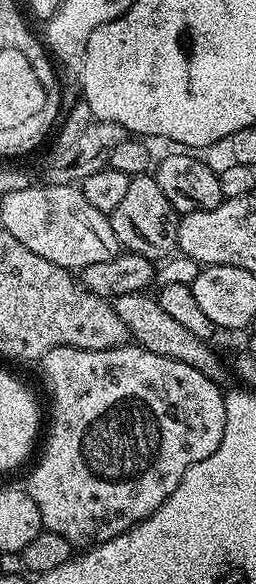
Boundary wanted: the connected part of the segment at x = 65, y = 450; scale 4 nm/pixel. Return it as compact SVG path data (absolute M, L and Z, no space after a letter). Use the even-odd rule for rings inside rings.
M125 342L107 350L56 348L41 357L39 367L49 387L53 421L45 453L29 476L27 491L39 506L44 531L63 534L78 549L107 542L159 510L183 474L195 462L211 458L223 442L226 393L217 389L218 381L207 378L195 366L187 366L187 362L175 362Z

